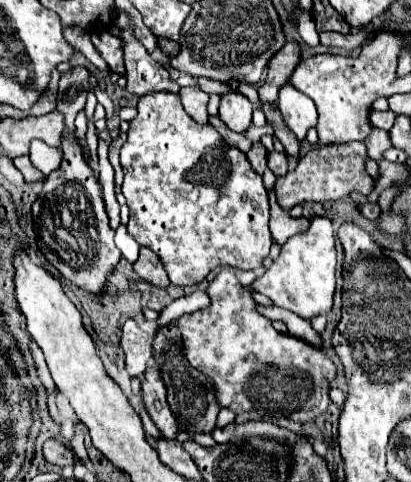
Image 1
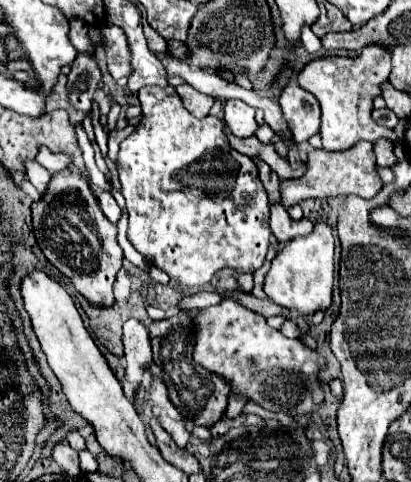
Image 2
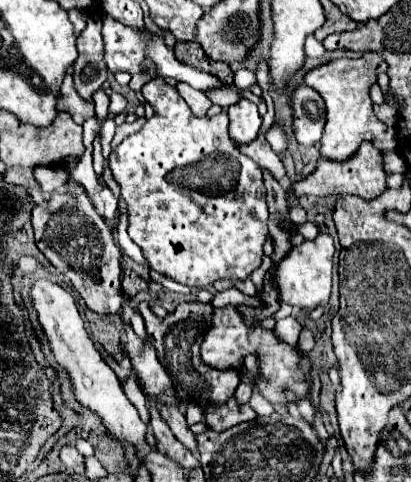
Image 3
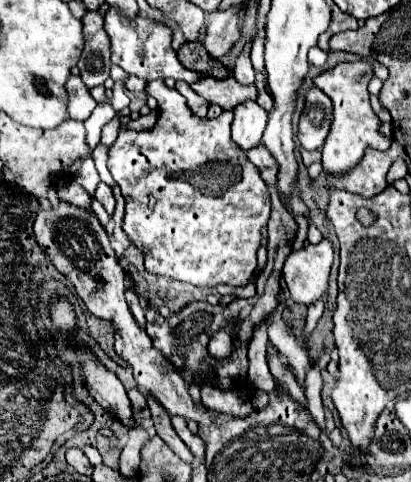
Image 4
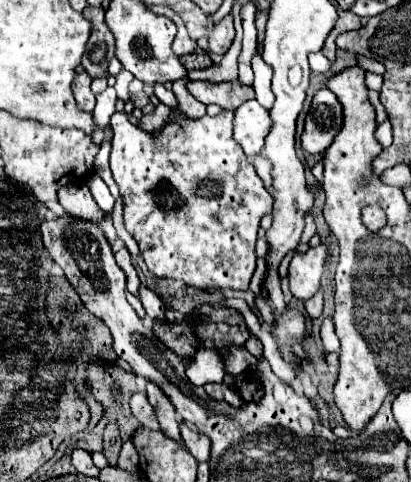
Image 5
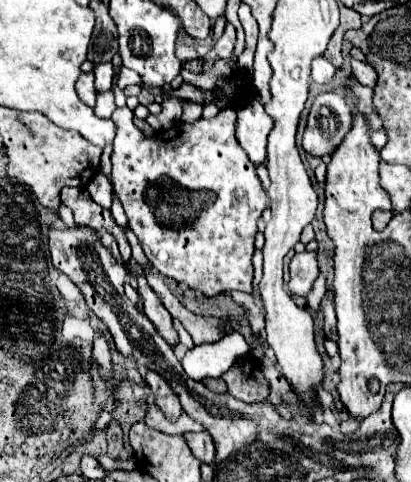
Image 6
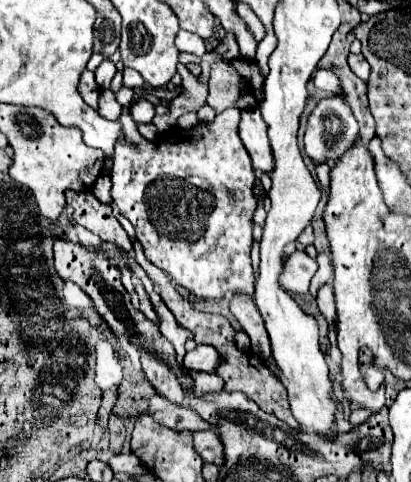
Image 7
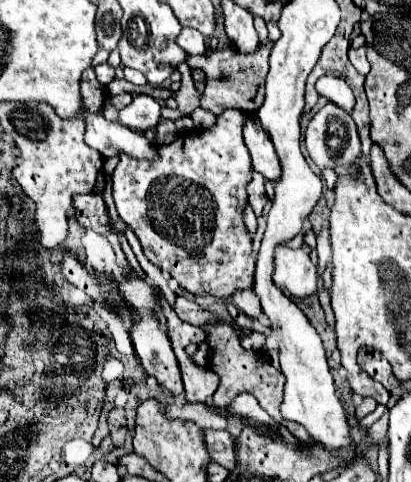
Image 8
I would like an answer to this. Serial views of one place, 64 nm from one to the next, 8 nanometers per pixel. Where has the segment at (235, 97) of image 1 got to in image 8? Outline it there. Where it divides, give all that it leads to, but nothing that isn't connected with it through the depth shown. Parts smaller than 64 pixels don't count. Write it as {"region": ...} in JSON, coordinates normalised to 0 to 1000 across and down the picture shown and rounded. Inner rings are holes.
{"region":[[[613,237],[603,241],[599,261],[594,261],[594,290],[599,290],[599,307],[603,307],[608,324],[613,324],[613,349],[623,357],[633,357],[647,373],[672,378],[681,369],[681,361],[686,361],[676,320],[672,320],[672,311],[662,303],[657,282],[637,270],[633,253],[623,253],[613,245]]]}

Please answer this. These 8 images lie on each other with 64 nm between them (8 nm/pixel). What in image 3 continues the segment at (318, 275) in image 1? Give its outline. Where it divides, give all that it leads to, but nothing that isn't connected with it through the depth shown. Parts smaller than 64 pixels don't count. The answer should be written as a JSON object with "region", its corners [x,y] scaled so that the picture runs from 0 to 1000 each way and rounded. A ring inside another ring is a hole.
{"region":[[[774,485],[769,498],[740,498],[730,510],[715,510],[667,564],[681,598],[681,622],[740,643],[798,631],[808,593],[808,531],[813,531],[813,502],[803,485]]]}

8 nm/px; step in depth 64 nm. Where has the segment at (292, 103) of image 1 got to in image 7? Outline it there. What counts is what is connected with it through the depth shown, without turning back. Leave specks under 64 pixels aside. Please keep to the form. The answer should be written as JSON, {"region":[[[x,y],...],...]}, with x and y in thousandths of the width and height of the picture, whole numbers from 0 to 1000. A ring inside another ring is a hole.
{"region":[[[818,199],[779,207],[774,220],[764,224],[764,232],[749,245],[749,266],[745,266],[745,278],[740,278],[745,320],[769,340],[788,340],[798,332],[818,336],[827,324],[837,324],[837,315],[847,315],[847,303],[856,307],[856,299],[866,299],[866,290],[871,290],[871,253],[866,253],[852,220]]]}

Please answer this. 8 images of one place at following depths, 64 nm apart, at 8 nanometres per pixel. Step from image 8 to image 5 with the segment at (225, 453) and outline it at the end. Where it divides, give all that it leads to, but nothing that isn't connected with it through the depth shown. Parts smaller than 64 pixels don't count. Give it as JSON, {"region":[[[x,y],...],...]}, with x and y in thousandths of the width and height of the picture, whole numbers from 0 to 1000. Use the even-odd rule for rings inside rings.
{"region":[[[438,880],[438,900],[443,900],[443,913],[453,917],[448,925],[462,934],[462,942],[482,959],[506,959],[506,946],[511,946],[511,913],[506,913],[506,905],[496,905],[487,896],[467,896],[448,880]]]}

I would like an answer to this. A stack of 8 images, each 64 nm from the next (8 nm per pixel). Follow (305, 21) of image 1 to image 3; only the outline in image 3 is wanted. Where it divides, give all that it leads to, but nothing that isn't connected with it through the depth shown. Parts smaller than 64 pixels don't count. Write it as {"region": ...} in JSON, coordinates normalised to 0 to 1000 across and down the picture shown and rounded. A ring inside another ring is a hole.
{"region":[[[754,75],[745,87],[745,112],[754,120],[779,120],[779,116],[788,116],[788,108],[793,108],[793,100],[764,75]]]}

